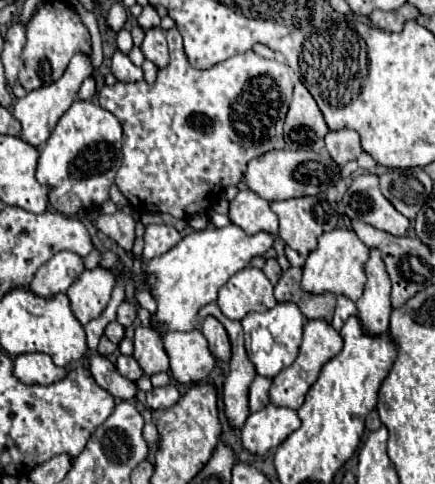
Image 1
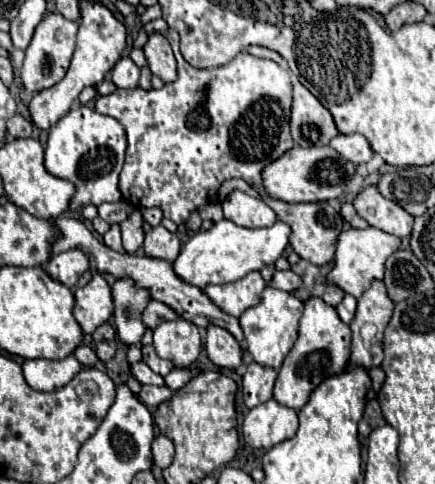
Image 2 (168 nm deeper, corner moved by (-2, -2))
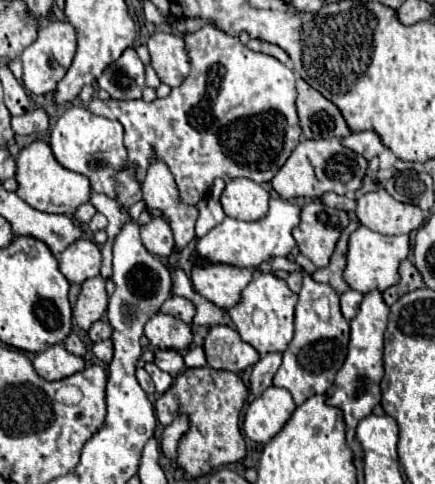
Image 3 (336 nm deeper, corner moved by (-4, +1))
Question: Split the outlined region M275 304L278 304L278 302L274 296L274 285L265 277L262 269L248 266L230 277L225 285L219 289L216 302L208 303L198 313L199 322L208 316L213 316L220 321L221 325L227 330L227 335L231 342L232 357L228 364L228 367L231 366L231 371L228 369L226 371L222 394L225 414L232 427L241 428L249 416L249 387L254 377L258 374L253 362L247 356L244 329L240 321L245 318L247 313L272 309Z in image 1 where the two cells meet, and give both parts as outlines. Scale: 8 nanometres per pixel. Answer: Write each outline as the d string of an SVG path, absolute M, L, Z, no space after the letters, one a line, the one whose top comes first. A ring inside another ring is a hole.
M245 267L226 281L218 292L217 305L225 317L241 321L247 313L272 309L278 302L274 285L262 269Z
M217 302L208 303L200 309L198 313L198 320L199 322L205 317L213 316L215 319L220 321L221 325L225 327L227 330L227 335L229 336L231 342L231 352L232 357L228 364L228 367L231 366L231 371L227 369L226 371L226 379L224 379L223 384L223 403L225 404L225 414L230 425L232 427L241 428L245 424L246 418L249 416L249 387L251 386L251 382L253 381L254 377L257 376L257 370L255 370L255 366L253 366L253 362L247 356L245 350L245 336L244 336L244 329L241 326L241 322L229 319L223 315L222 311L219 309Z

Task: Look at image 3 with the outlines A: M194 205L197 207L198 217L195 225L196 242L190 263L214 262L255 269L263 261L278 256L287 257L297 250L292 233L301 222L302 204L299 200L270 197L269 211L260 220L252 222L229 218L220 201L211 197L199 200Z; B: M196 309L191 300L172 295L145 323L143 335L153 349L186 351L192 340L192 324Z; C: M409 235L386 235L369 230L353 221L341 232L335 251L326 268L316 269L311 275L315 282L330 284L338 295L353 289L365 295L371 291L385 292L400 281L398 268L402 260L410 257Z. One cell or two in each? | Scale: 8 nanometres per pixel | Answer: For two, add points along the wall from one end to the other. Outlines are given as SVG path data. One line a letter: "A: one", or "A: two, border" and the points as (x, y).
A: two, border (226, 217), (211, 228), (196, 239)
B: two, border (160, 311), (174, 315), (191, 325)
C: two, border (359, 224), (347, 240), (345, 267), (342, 274), (342, 278), (350, 288)

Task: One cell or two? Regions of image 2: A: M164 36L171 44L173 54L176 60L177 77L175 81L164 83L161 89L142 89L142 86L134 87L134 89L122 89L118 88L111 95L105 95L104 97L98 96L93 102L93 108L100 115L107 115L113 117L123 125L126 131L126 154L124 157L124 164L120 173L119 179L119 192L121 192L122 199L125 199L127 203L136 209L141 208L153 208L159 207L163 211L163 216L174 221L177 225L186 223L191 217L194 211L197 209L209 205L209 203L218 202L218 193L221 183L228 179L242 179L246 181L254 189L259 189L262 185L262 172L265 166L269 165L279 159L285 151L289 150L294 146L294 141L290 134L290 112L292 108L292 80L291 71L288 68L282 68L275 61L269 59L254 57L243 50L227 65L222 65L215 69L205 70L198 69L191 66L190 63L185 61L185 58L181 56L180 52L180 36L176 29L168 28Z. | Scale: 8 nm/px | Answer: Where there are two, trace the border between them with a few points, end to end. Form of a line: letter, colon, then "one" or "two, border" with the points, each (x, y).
A: one

